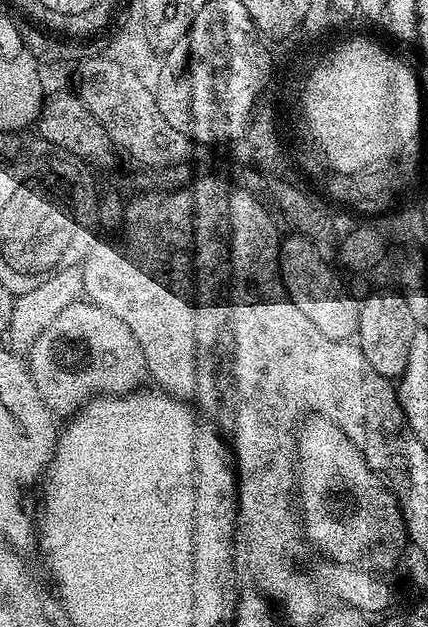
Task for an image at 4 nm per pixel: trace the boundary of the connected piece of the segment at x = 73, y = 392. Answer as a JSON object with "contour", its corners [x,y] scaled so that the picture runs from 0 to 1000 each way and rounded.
{"contour":[[[166,478],[68,553],[58,576],[77,612],[121,662],[180,659],[208,636],[245,628],[311,628],[348,598],[329,552],[264,498],[201,478]]]}

